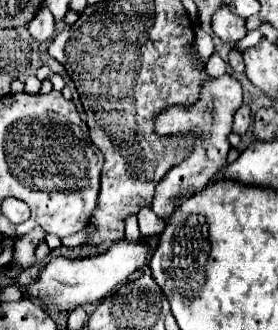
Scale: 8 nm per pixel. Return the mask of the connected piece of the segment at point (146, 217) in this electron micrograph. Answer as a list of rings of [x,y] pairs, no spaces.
[[[144,208],[138,212],[138,224],[142,234],[160,234],[164,228],[164,222],[150,208]]]

